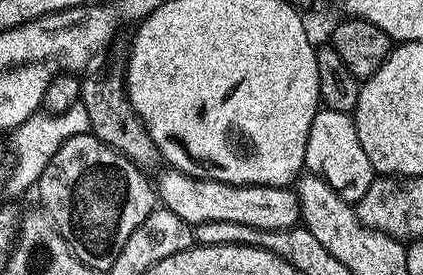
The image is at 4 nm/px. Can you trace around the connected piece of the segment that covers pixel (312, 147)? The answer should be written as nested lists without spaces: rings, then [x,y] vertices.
[[[325,108],[319,109],[308,132],[305,169],[323,178],[345,202],[351,204],[356,204],[362,199],[364,192],[368,192],[376,177],[372,160],[368,160],[364,147],[360,144],[353,117]]]

